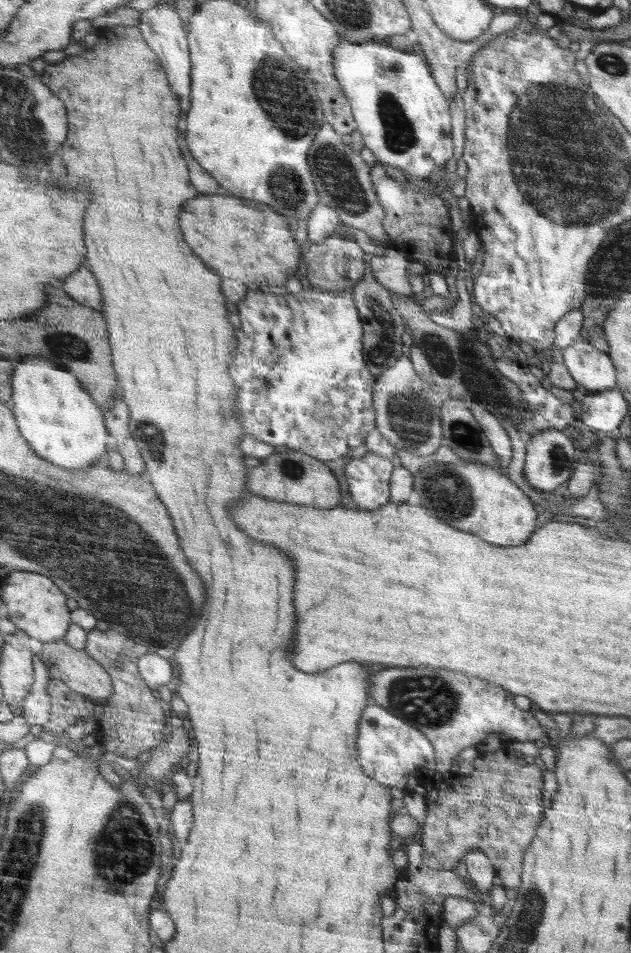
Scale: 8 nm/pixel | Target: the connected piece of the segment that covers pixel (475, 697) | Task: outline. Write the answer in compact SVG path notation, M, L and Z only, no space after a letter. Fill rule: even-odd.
M387 668L367 681L372 702L385 707L423 731L435 750L436 770L450 768L450 760L486 736L509 737L520 742L540 741L540 724L530 712L514 706L512 691L476 676L442 668Z

